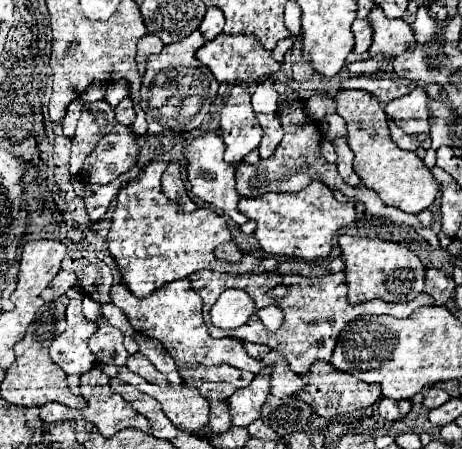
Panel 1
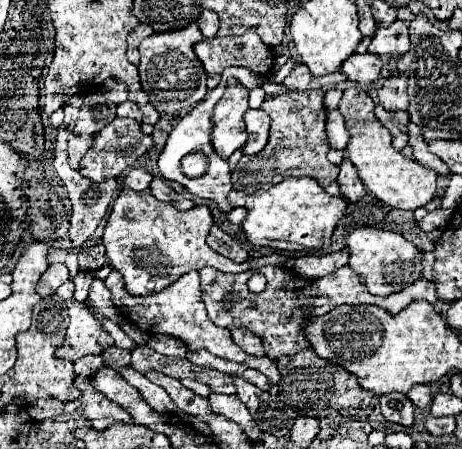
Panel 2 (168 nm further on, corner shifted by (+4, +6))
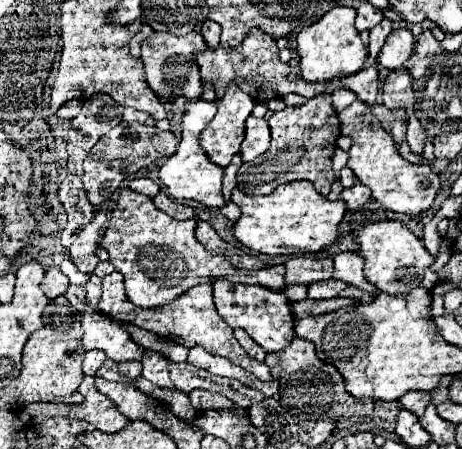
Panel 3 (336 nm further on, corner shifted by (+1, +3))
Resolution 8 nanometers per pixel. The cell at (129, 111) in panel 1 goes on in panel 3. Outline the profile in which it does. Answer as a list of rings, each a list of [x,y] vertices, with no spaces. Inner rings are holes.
[[[125,108],[123,120],[125,120],[125,122],[141,122],[141,124],[145,124],[147,120],[151,122],[151,116],[149,116],[149,114],[143,114],[143,112],[139,112],[139,110],[133,110],[133,108]]]

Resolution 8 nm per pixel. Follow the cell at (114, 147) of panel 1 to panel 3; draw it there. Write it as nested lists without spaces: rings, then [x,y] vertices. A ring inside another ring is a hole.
[[[121,122],[119,126],[111,128],[105,136],[99,138],[99,142],[91,148],[91,152],[87,154],[83,166],[85,166],[85,174],[83,174],[83,186],[87,190],[87,198],[89,202],[101,204],[103,200],[107,200],[117,188],[119,184],[133,176],[137,170],[149,166],[151,162],[155,162],[161,156],[173,156],[177,150],[179,140],[173,136],[173,132],[159,132],[159,128],[155,126],[143,126],[139,122]]]

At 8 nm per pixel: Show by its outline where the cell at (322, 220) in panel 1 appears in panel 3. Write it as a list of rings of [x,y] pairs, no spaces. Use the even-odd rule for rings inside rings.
[[[289,182],[275,188],[269,196],[247,196],[239,188],[233,190],[231,200],[241,208],[241,218],[235,222],[235,238],[261,254],[285,254],[281,248],[299,248],[305,254],[321,252],[337,238],[339,222],[345,214],[343,200],[327,200],[321,196],[311,182]]]

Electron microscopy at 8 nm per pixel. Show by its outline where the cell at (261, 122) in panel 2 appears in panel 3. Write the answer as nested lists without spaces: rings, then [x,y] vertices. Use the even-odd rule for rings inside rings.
[[[249,116],[245,122],[245,140],[241,144],[243,162],[255,160],[269,148],[269,126],[265,118]]]

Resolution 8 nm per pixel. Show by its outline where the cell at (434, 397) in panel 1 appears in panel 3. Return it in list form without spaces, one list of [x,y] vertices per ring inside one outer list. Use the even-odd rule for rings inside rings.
[[[411,390],[399,402],[401,402],[403,408],[407,408],[409,412],[413,412],[415,416],[423,416],[427,404],[431,402],[431,394],[423,392],[423,390]]]

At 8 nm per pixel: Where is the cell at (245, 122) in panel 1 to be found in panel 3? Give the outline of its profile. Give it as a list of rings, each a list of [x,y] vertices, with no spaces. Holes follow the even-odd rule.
[[[229,84],[217,106],[219,110],[215,118],[201,132],[201,148],[215,164],[225,168],[241,148],[245,138],[245,120],[253,112],[255,102],[239,86]]]

